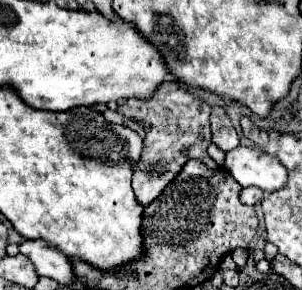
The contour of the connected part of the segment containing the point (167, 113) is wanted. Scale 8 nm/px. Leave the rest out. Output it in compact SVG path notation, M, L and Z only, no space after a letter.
M175 81L161 83L155 89L153 97L149 99L135 99L135 97L127 99L117 111L123 113L125 117L141 121L145 129L141 161L133 173L133 191L137 193L137 199L143 205L149 205L165 189L165 185L173 181L173 177L181 171L181 167L189 159L199 159L209 169L217 169L217 163L207 155L207 147L211 143L211 129L209 129L211 107L195 99L185 89L181 89Z

